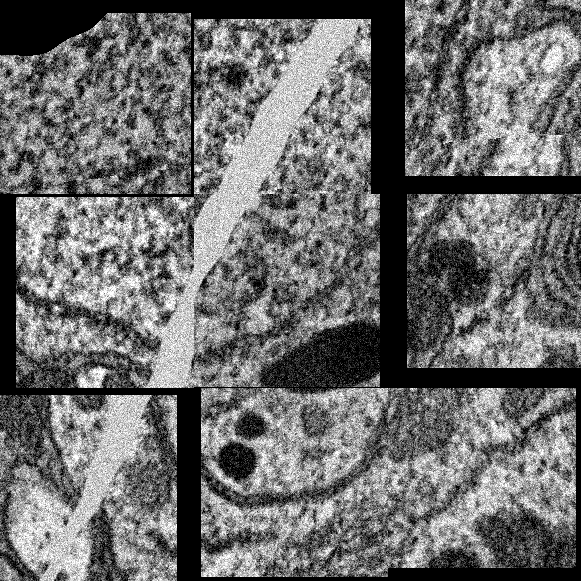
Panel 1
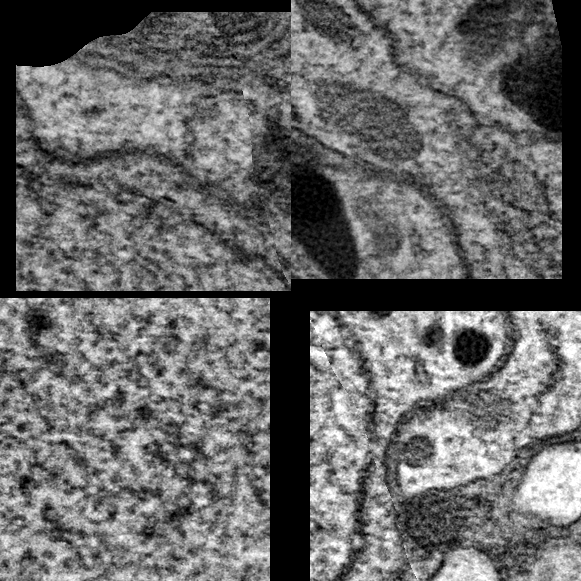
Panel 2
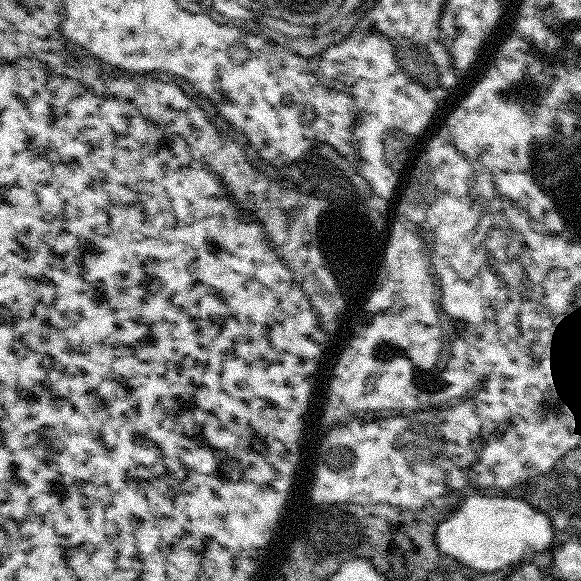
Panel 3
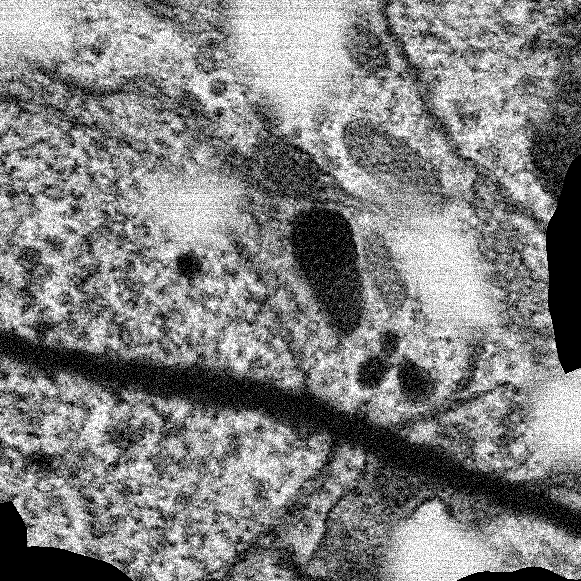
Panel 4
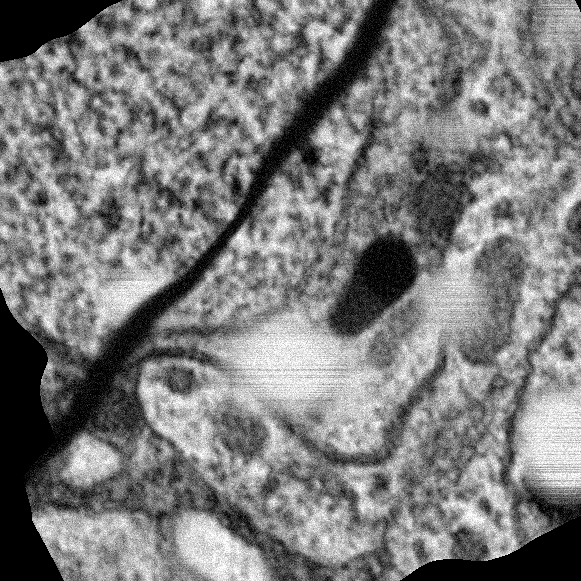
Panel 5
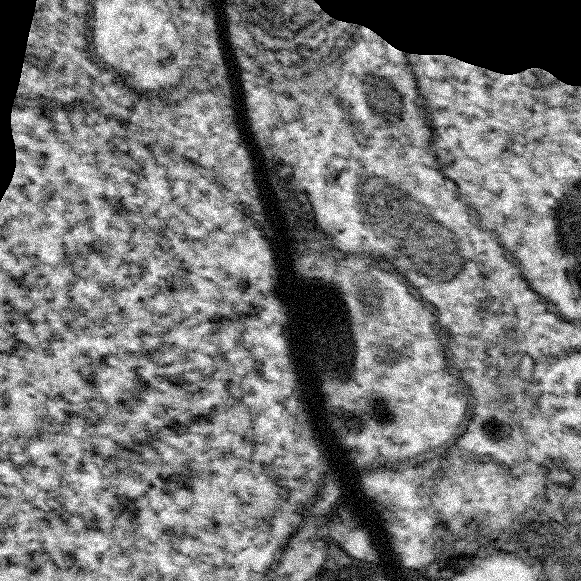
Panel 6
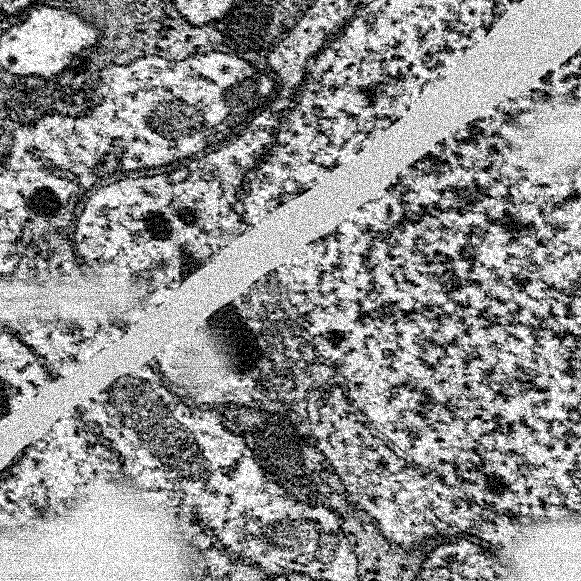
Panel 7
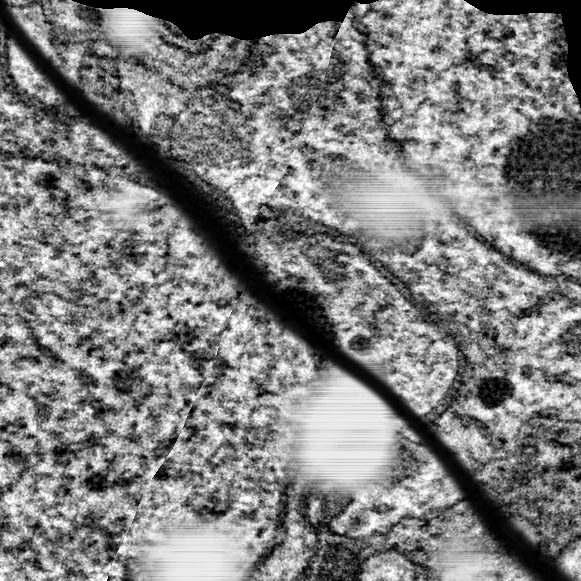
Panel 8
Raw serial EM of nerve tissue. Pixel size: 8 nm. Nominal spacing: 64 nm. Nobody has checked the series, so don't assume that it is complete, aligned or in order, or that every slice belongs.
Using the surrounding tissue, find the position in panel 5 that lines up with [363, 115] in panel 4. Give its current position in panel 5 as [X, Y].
[522, 250]

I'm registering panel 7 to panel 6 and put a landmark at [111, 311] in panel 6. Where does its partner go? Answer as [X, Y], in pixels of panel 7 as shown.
[496, 326]

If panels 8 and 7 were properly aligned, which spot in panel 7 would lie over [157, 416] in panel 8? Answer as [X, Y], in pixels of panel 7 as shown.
[419, 244]

